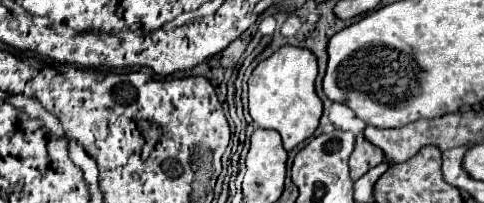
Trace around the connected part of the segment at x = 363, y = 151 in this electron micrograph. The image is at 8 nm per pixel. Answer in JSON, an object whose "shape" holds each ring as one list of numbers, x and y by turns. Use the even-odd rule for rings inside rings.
{"shape":[[359,135,355,151,351,153,351,159,349,159,351,179,353,181,361,179,371,167,379,165,381,161,383,161,383,151,375,149,375,145,371,145,369,141,363,141,363,135]]}

